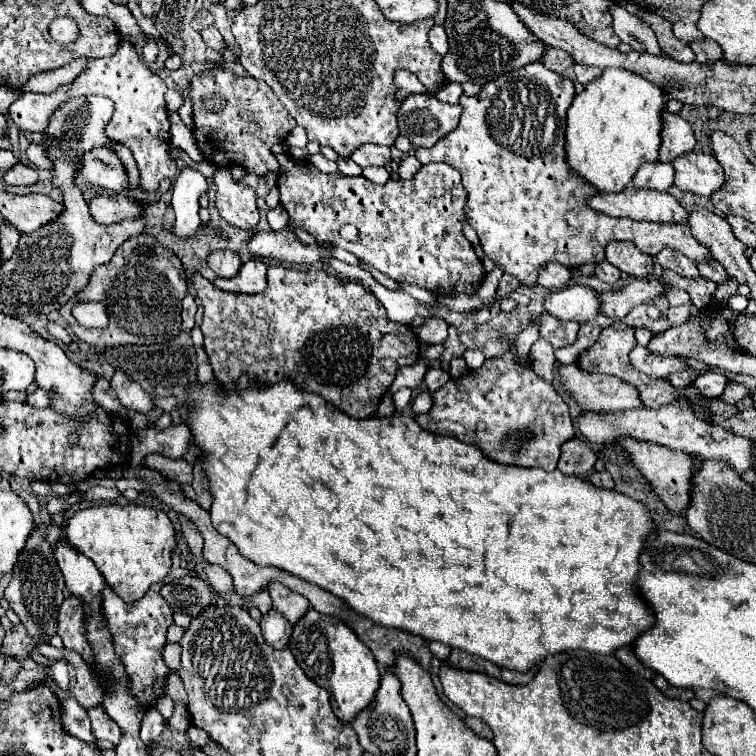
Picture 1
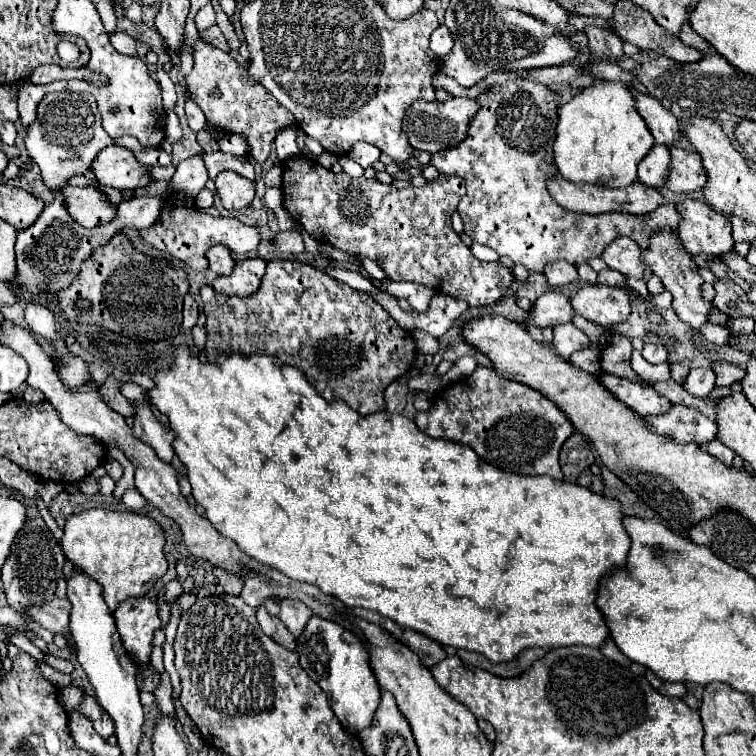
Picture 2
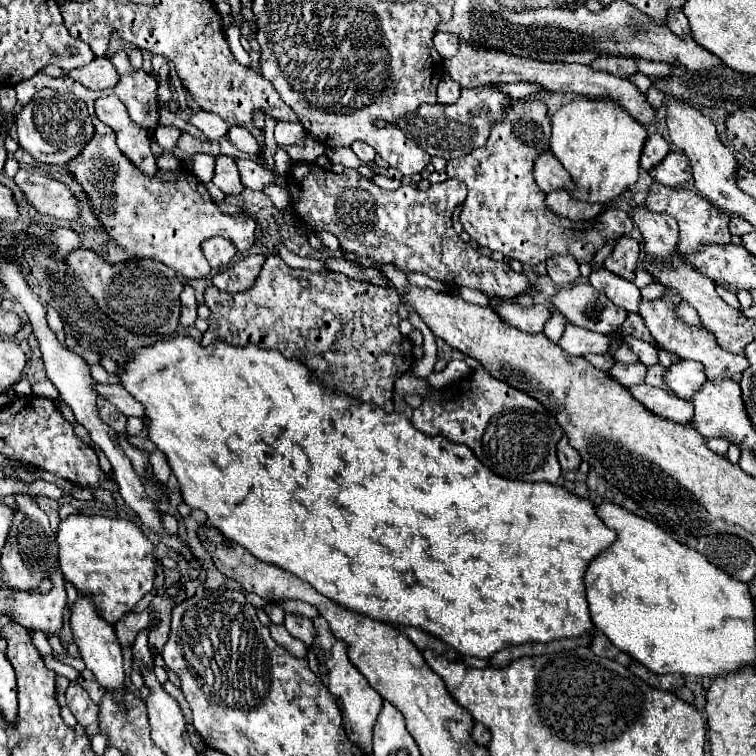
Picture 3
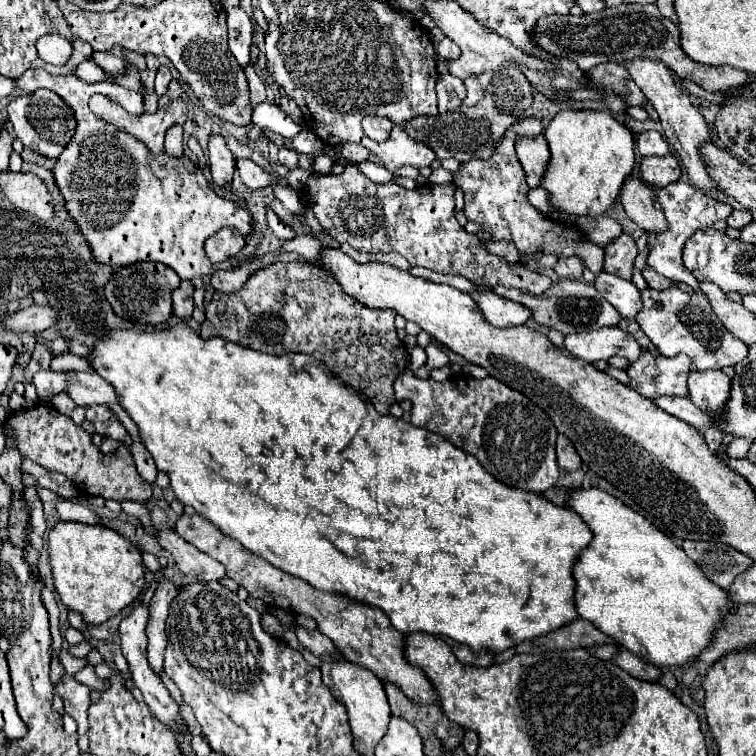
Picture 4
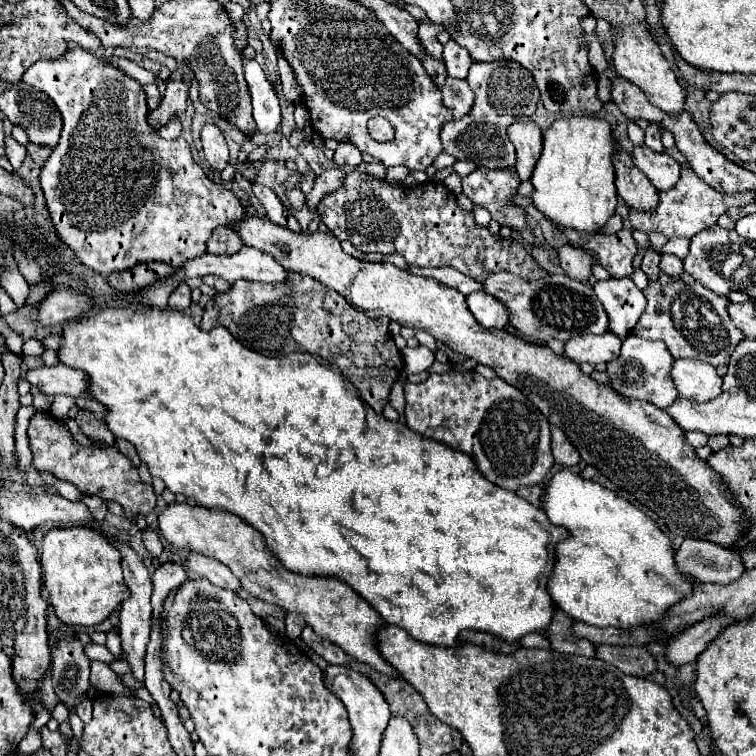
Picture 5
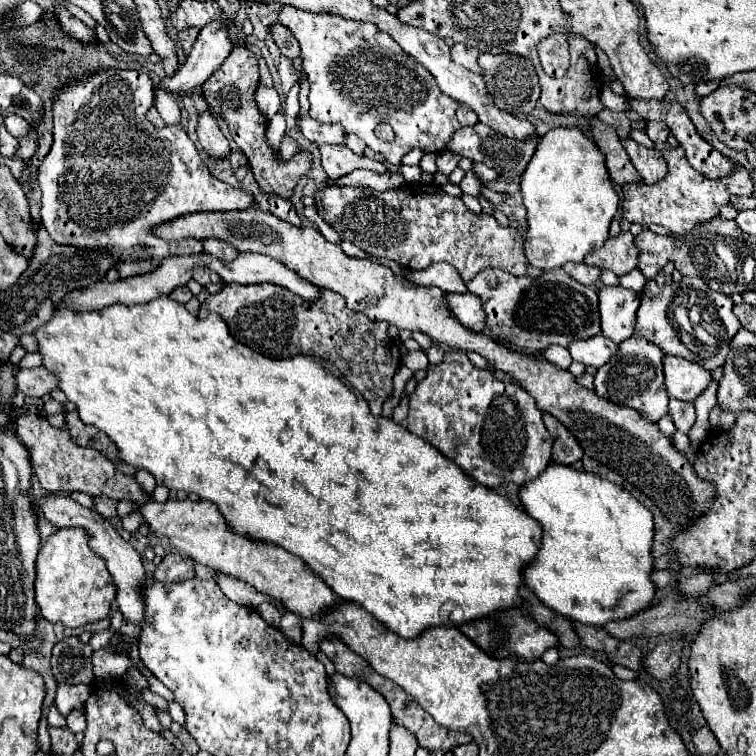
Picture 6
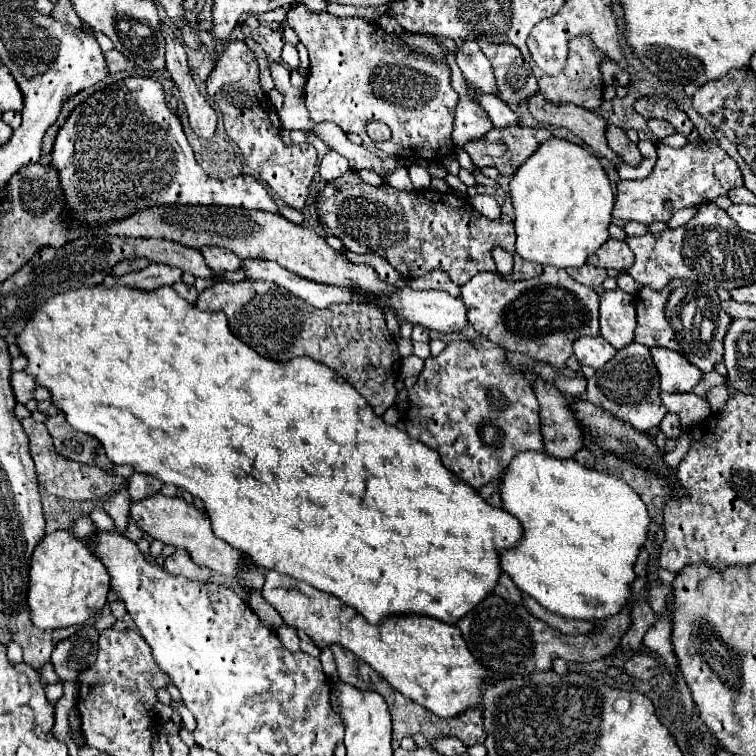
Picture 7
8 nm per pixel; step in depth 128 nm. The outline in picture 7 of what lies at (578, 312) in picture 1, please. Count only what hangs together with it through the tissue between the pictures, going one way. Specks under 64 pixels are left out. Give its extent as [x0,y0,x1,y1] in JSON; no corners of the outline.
[380,286,468,332]

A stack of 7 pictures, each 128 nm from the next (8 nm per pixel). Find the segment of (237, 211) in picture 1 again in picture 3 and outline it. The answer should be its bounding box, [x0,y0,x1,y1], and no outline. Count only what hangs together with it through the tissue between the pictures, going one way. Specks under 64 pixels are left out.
[212,156,290,211]

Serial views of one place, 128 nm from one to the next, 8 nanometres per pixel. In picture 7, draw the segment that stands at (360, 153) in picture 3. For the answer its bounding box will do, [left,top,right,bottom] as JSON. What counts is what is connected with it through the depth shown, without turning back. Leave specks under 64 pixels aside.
[320,150,414,190]

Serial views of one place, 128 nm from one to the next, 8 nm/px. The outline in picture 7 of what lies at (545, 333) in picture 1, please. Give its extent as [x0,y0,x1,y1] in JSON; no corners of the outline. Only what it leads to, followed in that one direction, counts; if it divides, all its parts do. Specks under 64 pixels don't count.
[574,336,616,368]

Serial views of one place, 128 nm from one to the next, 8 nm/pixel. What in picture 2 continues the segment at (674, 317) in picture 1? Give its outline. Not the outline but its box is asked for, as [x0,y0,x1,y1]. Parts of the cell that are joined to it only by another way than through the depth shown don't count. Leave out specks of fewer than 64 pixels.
[644,232,710,328]

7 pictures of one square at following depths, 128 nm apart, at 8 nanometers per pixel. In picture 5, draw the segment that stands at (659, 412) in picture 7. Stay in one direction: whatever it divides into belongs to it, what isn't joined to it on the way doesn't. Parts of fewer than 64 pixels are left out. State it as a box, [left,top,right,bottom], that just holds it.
[608,334,678,408]

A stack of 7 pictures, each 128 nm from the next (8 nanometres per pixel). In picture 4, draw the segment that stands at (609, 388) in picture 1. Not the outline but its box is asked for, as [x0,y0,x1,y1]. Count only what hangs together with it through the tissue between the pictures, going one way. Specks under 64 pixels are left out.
[654,396,712,430]

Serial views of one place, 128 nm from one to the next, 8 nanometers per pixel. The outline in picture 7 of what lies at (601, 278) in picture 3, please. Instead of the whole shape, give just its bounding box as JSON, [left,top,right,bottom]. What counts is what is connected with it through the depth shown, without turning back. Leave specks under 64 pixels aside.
[600,288,636,348]

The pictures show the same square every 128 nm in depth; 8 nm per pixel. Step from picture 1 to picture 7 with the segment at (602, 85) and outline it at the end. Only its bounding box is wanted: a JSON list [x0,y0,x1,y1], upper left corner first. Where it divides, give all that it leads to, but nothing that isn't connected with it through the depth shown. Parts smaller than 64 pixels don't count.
[510,138,614,268]

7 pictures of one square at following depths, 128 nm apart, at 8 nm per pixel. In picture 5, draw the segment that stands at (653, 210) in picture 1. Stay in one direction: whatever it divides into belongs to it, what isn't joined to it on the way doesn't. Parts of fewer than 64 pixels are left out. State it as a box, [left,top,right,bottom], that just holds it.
[508,122,542,180]

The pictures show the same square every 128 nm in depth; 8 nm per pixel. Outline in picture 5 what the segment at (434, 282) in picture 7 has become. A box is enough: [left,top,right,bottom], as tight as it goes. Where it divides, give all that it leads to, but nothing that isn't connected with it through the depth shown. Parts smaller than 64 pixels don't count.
[408,266,484,294]

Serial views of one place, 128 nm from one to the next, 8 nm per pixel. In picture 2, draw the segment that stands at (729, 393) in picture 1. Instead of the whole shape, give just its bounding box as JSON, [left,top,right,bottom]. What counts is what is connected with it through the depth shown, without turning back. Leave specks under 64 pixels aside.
[714,362,744,388]

